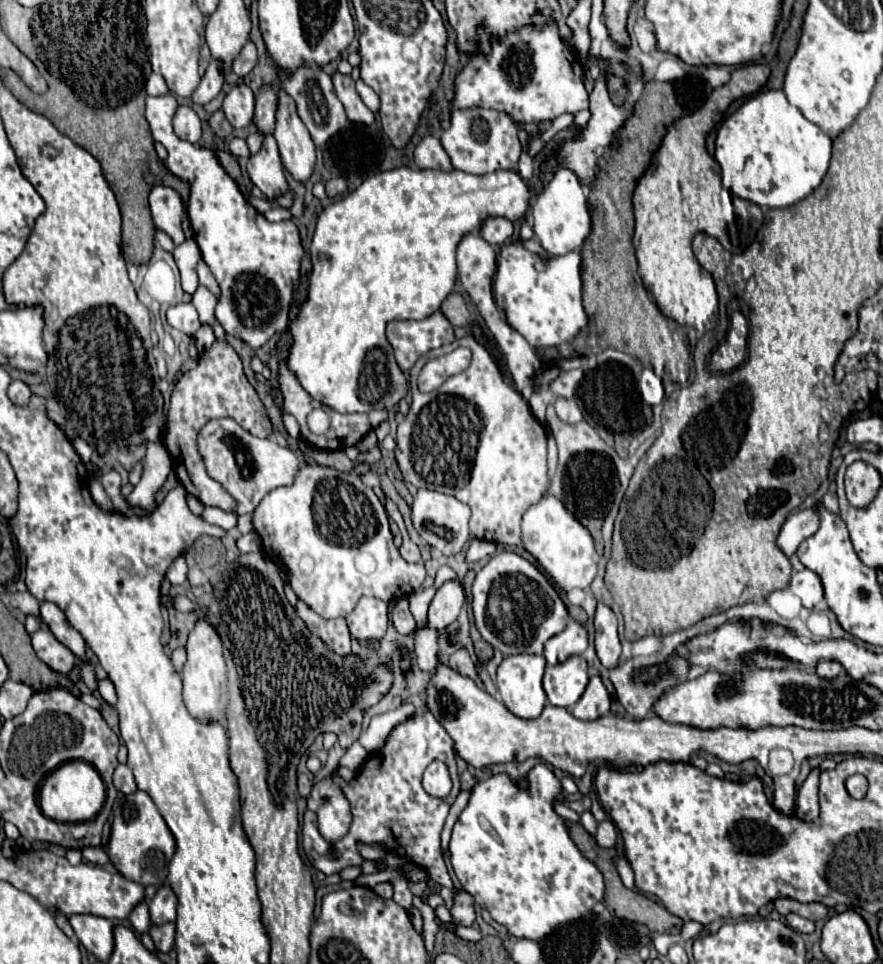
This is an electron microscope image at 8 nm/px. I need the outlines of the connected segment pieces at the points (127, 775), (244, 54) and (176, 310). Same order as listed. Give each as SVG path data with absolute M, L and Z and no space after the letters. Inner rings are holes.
M119 765L113 773L113 785L121 791L121 793L135 793L137 791L137 785L135 785L135 779L133 779L133 773L127 765Z
M247 41L245 47L241 49L239 57L233 61L231 71L233 71L235 75L239 75L239 77L245 77L245 75L253 69L255 61L257 61L257 49L255 49L255 45L253 45L251 41Z
M177 303L167 309L167 321L173 329L183 331L185 335L193 335L199 329L197 309L191 303Z

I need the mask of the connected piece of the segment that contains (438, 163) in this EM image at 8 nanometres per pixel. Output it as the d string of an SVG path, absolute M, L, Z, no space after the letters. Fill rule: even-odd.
M425 137L417 145L413 159L419 169L453 169L451 159L441 147L441 141L437 137Z

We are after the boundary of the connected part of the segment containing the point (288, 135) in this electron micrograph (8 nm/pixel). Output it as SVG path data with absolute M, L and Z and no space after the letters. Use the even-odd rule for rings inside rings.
M279 91L277 97L273 137L277 139L281 161L287 171L295 179L307 181L315 165L315 145L305 129L305 123L297 117L297 105L293 105L293 99L285 91Z

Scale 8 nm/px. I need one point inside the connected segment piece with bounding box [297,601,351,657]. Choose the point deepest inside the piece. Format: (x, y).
(334, 632)

